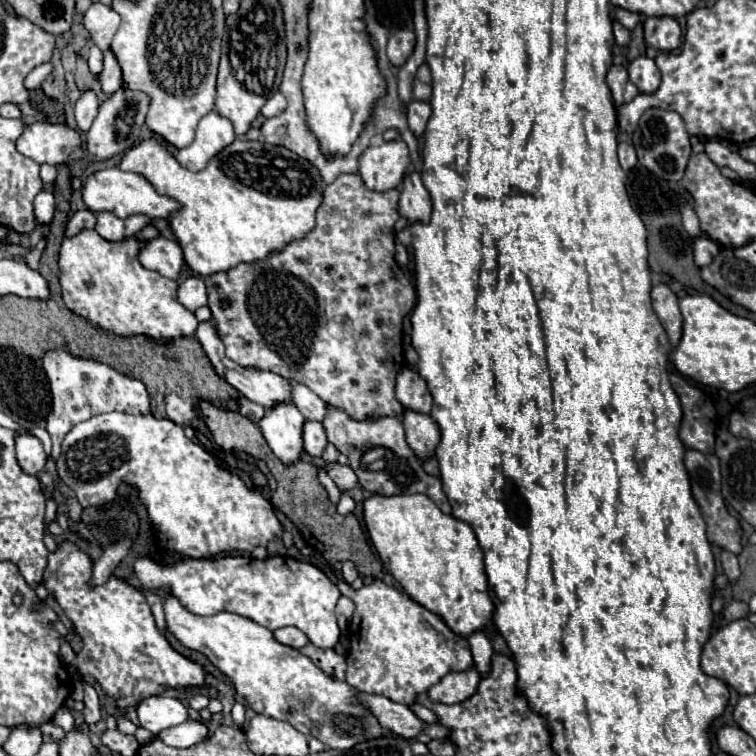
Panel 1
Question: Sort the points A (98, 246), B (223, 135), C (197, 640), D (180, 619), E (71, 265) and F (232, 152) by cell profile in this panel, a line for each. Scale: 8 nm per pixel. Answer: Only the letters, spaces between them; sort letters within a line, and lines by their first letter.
A E
B
C D
F

